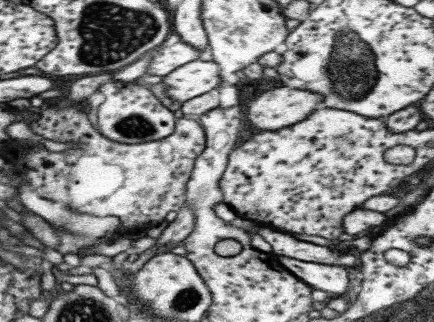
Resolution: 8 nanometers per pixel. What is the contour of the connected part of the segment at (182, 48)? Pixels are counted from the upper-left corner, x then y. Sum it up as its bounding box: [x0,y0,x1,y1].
[145,39,202,77]

